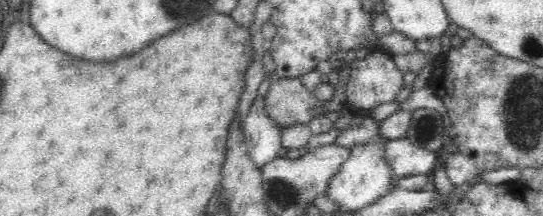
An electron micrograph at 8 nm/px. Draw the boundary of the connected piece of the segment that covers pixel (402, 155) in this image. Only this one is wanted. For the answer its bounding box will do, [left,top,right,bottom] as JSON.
[383,137,440,178]

